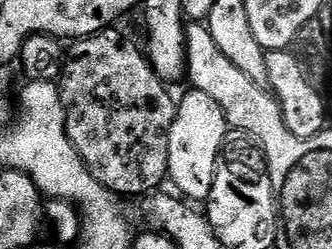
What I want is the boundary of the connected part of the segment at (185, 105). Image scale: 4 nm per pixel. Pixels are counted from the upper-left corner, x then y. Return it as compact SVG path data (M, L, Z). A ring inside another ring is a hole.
M187 90L183 100L181 96L175 109L173 126L169 130L169 170L167 171L170 183L175 183L176 190L174 189L174 191L180 197L191 202L196 202L195 200L206 202L209 198L209 194L213 190L213 178L219 165L219 157L225 147L225 141L228 139L228 137L226 138L227 132L229 133L229 125L225 114L221 110L221 106L217 106L217 102L213 102L213 98L209 98L209 94Z

